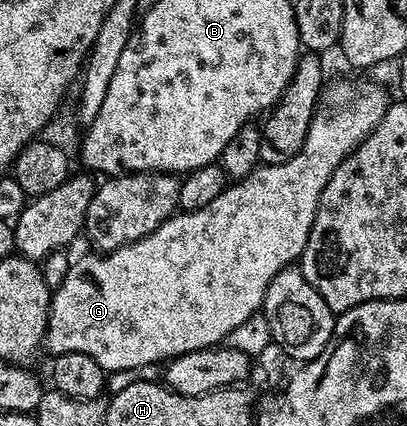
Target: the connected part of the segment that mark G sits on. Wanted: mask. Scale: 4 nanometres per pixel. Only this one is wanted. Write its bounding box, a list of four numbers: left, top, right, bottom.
[44,80,389,374]

